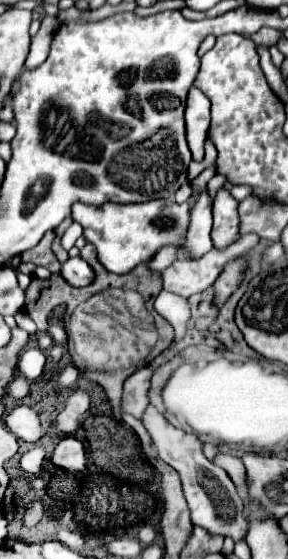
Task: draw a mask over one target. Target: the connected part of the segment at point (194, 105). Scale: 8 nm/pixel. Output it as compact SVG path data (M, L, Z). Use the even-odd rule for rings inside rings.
M195 86L189 90L187 108L185 108L185 126L187 126L187 144L195 162L203 160L203 142L209 130L209 98Z

